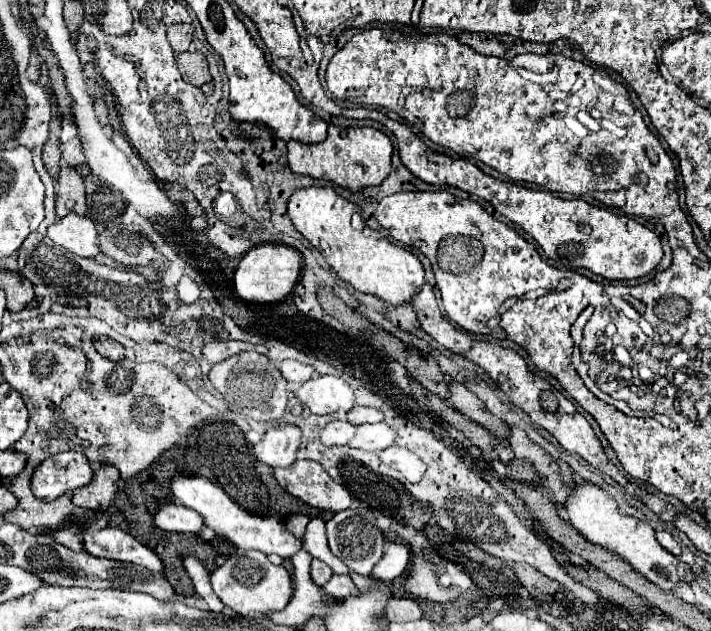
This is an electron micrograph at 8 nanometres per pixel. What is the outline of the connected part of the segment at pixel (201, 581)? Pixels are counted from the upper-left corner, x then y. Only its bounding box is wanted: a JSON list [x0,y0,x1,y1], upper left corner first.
[183,554,225,612]

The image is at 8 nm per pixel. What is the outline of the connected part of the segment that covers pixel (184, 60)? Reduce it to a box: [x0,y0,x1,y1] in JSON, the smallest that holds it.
[177,52,211,86]

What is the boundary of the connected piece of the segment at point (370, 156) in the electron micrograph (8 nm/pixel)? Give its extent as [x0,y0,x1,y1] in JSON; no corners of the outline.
[287,124,393,192]

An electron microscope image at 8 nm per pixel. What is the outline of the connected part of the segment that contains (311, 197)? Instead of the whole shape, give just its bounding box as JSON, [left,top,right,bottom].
[287,186,425,304]

